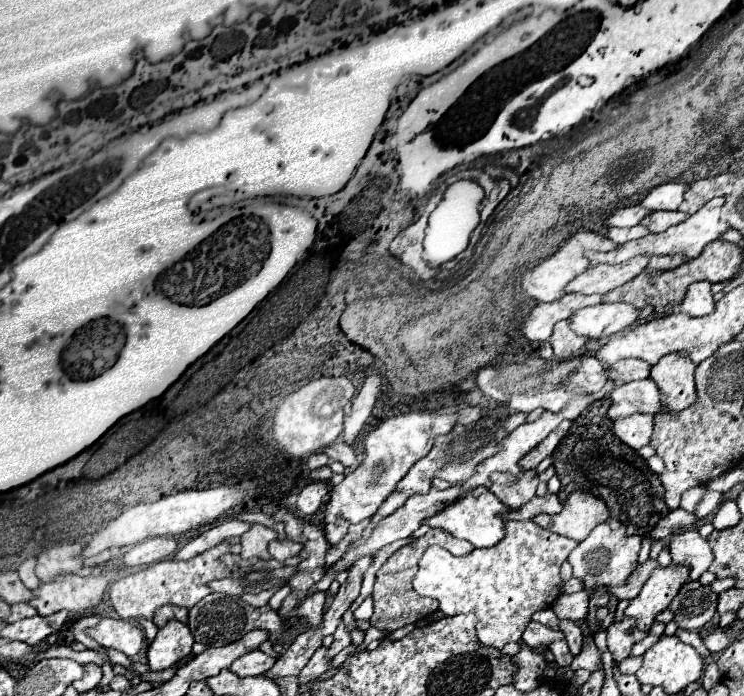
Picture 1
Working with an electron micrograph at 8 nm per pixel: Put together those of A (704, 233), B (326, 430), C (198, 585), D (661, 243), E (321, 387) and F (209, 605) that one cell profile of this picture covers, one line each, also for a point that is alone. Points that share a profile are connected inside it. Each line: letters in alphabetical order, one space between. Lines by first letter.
A D
B E
C
F

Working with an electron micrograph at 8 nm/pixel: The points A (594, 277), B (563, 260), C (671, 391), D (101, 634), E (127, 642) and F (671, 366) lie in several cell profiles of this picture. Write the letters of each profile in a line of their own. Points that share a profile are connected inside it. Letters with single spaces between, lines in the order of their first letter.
A
B
C F
D E

